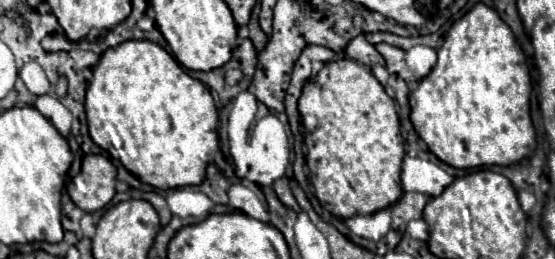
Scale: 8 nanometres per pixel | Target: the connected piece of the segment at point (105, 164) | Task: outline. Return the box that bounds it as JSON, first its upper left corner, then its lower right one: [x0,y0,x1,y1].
[66,154,116,212]

